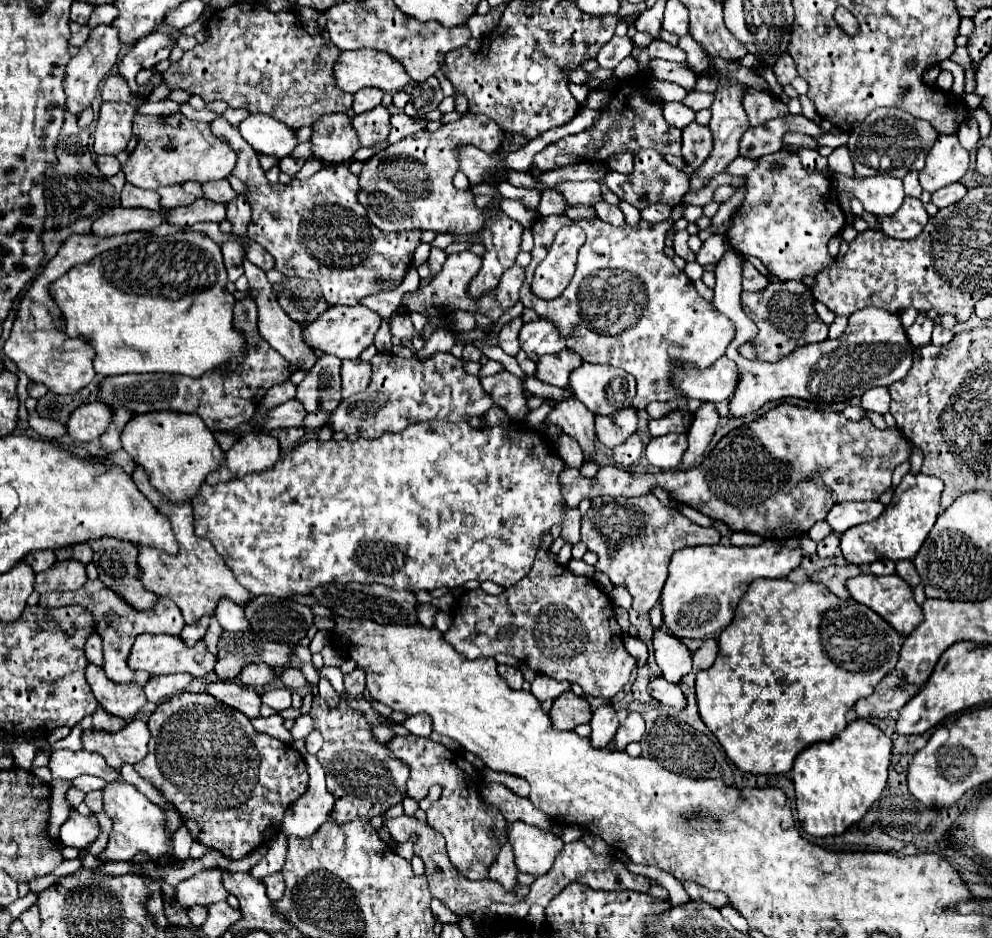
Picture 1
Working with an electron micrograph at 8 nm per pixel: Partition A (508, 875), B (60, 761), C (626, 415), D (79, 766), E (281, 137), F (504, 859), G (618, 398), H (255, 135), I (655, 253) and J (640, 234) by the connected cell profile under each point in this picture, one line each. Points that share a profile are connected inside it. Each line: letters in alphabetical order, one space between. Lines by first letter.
A F
B D
C
E H
G
I J

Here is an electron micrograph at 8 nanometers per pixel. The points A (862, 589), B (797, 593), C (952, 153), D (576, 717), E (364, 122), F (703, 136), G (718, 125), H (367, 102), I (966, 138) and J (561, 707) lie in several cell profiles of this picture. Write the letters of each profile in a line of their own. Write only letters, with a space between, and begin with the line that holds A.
A
B
C
D J
E
F
G
H
I

